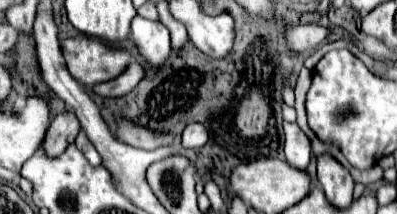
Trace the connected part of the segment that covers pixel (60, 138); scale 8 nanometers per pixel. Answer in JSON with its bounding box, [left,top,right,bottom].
[42,110,80,158]

